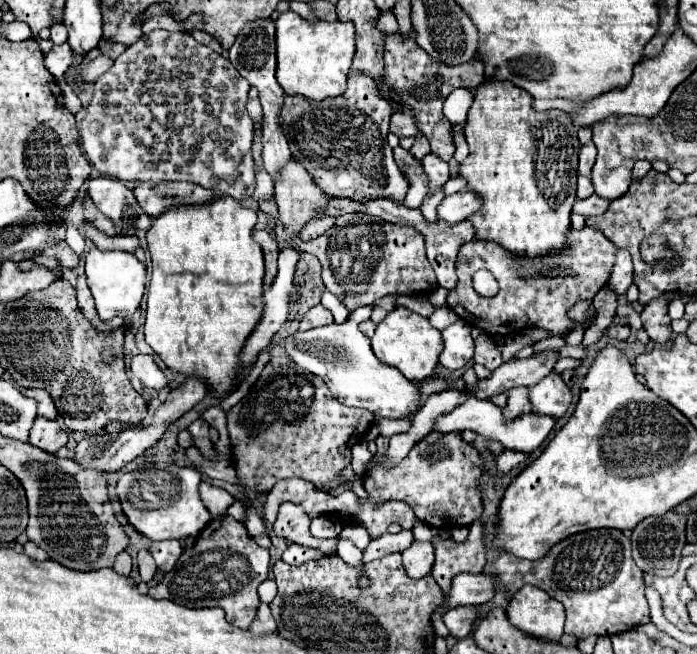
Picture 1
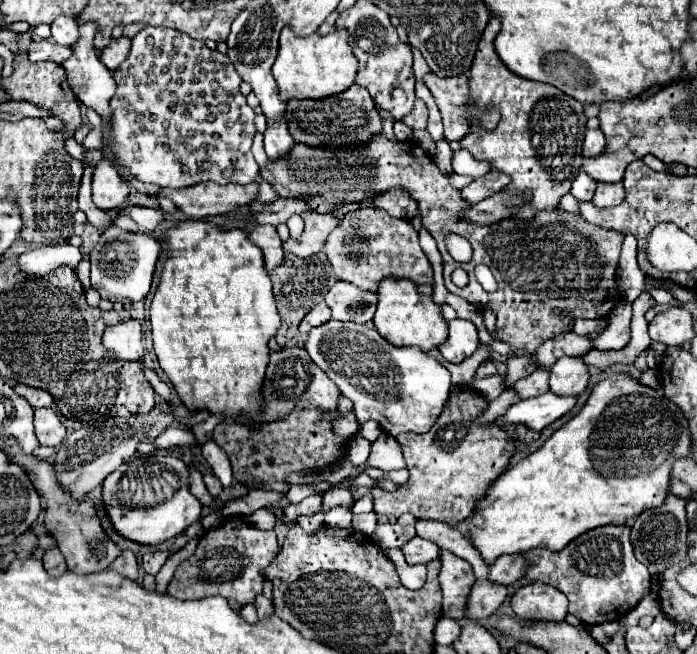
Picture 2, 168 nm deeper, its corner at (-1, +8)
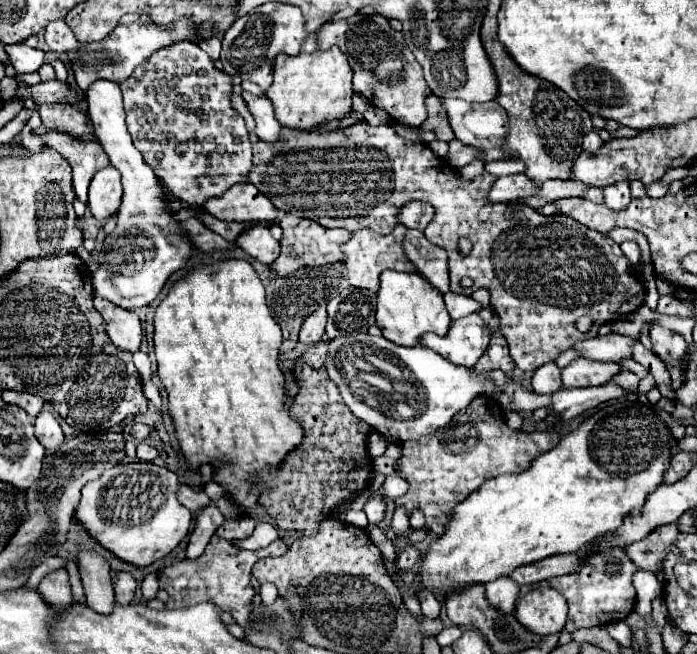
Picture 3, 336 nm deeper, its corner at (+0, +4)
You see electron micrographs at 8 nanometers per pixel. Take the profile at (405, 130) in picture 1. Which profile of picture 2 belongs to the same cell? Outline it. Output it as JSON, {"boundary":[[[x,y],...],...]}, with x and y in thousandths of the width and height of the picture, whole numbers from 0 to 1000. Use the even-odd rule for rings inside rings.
{"boundary":[[[595,151],[595,164],[593,170],[578,182],[578,188],[590,197],[610,197],[613,194],[613,164],[604,151]]]}

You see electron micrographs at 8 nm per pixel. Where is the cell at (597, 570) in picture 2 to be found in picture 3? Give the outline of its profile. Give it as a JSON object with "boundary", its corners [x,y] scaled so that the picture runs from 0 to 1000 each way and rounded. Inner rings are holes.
{"boundary":[[[855,830],[841,833],[841,855],[826,876],[803,879],[786,885],[789,898],[806,907],[815,919],[815,950],[812,965],[826,965],[832,959],[858,959],[881,950],[898,946],[910,934],[912,901],[907,882],[915,867],[898,846],[898,836],[861,836]]]}

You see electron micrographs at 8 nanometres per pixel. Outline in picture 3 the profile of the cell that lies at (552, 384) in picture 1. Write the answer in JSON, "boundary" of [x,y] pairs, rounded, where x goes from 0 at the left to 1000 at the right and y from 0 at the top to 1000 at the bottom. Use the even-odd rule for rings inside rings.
{"boundary":[[[829,546],[806,564],[806,589],[812,595],[867,589],[887,567],[890,567],[887,555],[861,555],[861,552],[844,552],[838,546]]]}

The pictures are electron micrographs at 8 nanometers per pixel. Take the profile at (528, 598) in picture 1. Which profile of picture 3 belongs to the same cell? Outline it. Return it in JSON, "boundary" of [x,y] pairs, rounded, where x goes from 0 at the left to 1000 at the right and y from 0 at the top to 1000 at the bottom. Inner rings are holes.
{"boundary":[[[769,898],[743,916],[740,946],[769,971],[795,971],[809,962],[812,953],[812,916],[789,901]]]}

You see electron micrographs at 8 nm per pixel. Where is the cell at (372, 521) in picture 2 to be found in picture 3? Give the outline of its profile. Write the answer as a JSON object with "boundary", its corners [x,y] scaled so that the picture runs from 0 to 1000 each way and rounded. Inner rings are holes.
{"boundary":[[[534,751],[531,754],[531,766],[522,775],[522,784],[528,787],[528,800],[531,803],[542,803],[548,797],[548,791],[551,791],[551,778],[554,778],[554,769],[551,769],[548,757]]]}

